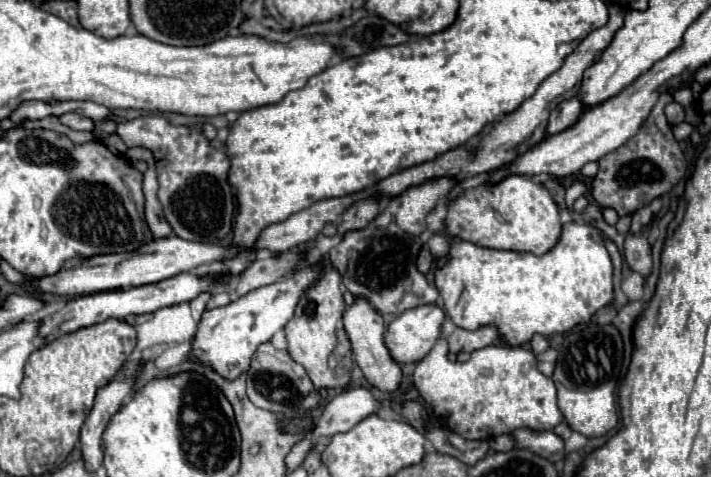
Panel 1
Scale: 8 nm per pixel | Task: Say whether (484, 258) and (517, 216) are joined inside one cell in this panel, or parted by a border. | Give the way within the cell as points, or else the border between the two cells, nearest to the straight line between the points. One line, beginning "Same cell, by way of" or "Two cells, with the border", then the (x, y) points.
Two cells, with the border (457, 240), (470, 241), (475, 245), (479, 245), (479, 247), (486, 247), (489, 249), (529, 252), (533, 253), (533, 255), (538, 255)

